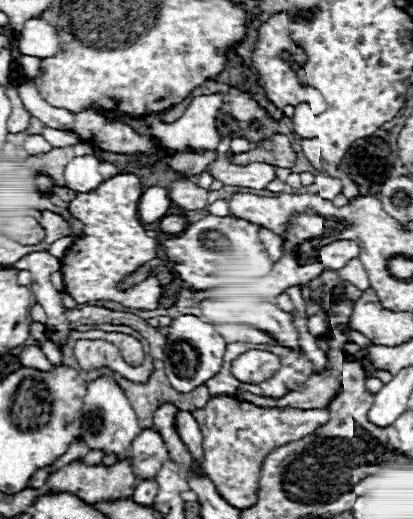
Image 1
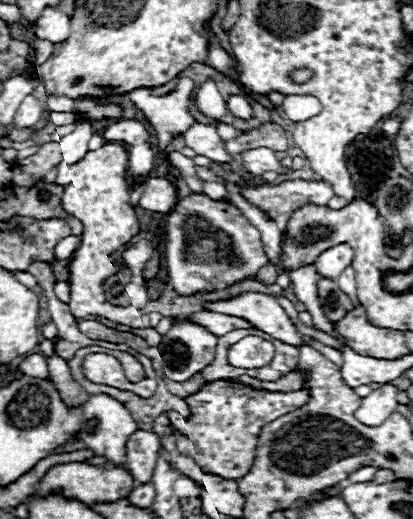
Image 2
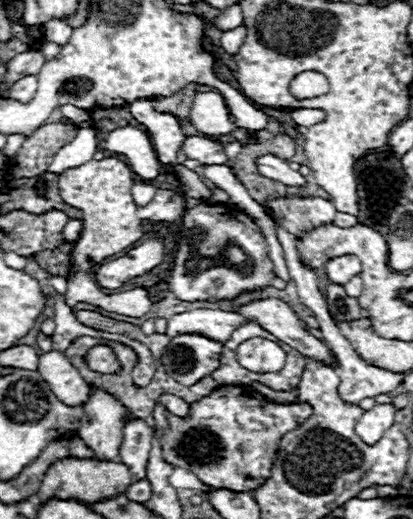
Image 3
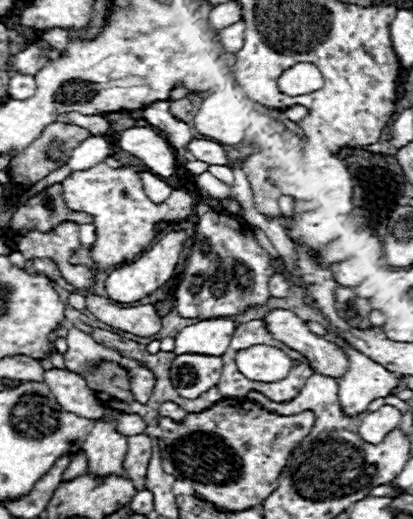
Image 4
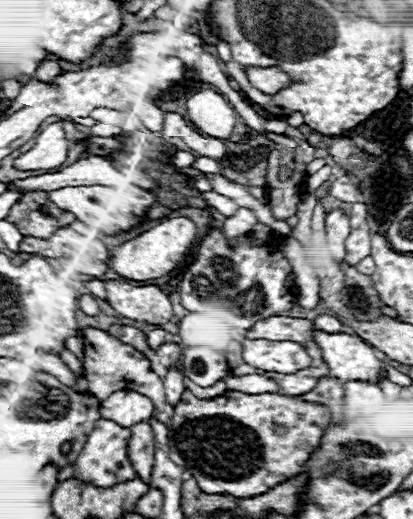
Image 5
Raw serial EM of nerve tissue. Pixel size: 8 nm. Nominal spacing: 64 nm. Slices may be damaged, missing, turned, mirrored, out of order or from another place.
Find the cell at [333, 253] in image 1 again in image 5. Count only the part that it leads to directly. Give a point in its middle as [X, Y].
[358, 241]

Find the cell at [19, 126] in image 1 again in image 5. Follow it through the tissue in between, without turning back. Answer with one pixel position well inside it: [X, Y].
[12, 87]

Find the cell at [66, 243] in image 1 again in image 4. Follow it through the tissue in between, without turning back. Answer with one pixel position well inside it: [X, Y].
[88, 234]

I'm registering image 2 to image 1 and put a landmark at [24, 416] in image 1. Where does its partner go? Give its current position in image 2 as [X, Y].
[22, 412]

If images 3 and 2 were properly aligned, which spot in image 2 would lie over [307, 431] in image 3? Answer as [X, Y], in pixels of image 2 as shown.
[300, 419]

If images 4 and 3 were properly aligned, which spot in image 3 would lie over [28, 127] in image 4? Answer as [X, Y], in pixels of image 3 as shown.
[29, 124]

